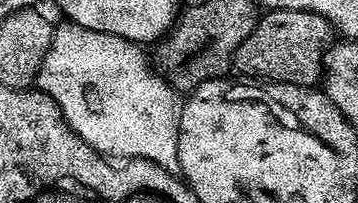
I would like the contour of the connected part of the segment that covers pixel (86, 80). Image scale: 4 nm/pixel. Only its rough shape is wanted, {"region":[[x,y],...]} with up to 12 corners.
{"region":[[54,28],[37,87],[104,157],[179,166],[181,99],[116,36]]}

